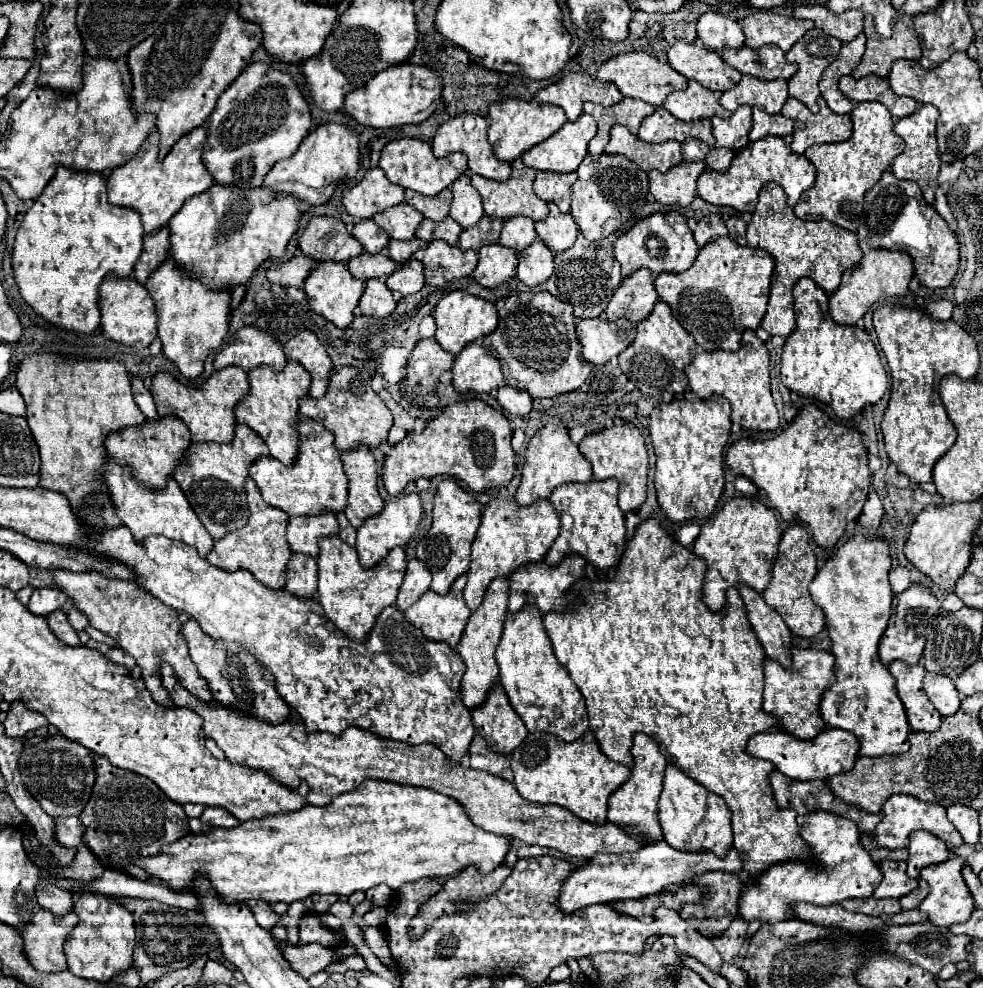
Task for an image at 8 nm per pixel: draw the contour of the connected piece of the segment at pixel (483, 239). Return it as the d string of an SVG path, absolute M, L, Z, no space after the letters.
M484 215L476 225L468 227L462 231L460 239L458 239L458 247L460 249L478 249L480 245L486 245L486 243L494 243L498 241L500 237L500 231L502 231L502 219L498 217L488 217Z

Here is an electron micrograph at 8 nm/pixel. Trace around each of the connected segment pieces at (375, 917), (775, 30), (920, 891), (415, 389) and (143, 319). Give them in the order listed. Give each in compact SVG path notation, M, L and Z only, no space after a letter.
M376 907L376 909L368 911L366 915L362 915L362 921L368 923L368 925L374 925L374 927L382 927L384 921L386 921L386 917L388 917L388 913L390 913L388 907L384 907L384 909Z
M758 11L742 19L742 31L746 35L746 47L758 49L762 45L778 45L788 51L810 27L810 21L774 15L772 11Z
M920 881L918 887L916 887L912 893L908 893L908 895L904 895L904 897L900 899L900 905L902 905L902 909L914 909L914 907L920 905L920 901L922 901L926 895L928 895L928 883L926 883L926 881Z
M422 339L416 343L412 355L410 355L410 361L408 361L408 373L404 377L404 381L400 381L400 393L402 397L406 397L412 405L420 405L424 409L432 409L438 405L438 397L436 397L436 383L440 379L440 375L444 371L448 371L452 367L452 361L454 361L454 355L444 351L436 339Z
M108 273L100 285L100 313L102 313L102 333L118 343L126 343L132 347L146 347L158 335L158 315L156 305L152 303L146 287L134 277L116 277L116 273Z

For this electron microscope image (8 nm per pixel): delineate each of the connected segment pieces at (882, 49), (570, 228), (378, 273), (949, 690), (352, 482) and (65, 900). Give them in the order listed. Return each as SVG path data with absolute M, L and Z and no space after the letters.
M900 13L894 19L894 33L888 39L882 39L874 29L874 17L864 17L864 35L868 39L866 53L860 61L860 65L854 69L852 77L860 79L870 73L886 77L890 73L890 67L896 59L920 59L920 41L916 37L912 15Z
M548 203L548 217L536 221L536 233L538 237L554 251L560 253L574 245L578 227L570 213L560 213L560 209L554 203Z
M362 253L360 257L354 257L348 261L348 269L354 277L366 281L366 279L384 279L388 273L396 269L396 263L386 253Z
M926 673L924 677L924 691L928 699L934 703L934 707L942 713L942 717L954 715L960 709L960 695L954 687L954 681L944 675Z
M358 445L356 449L342 453L342 463L348 477L348 505L344 513L354 527L360 527L364 519L376 515L382 507L376 485L376 461L366 445Z
M40 883L36 887L38 893L38 905L46 911L52 911L52 915L56 917L64 917L68 913L72 913L72 893L64 891L60 887L48 885L48 883Z

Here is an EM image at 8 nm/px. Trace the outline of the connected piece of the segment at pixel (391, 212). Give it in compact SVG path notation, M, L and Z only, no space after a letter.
M400 203L400 205L394 205L392 209L384 209L376 213L372 219L392 239L408 239L408 237L414 237L416 227L424 217L416 209L412 209L412 205Z

